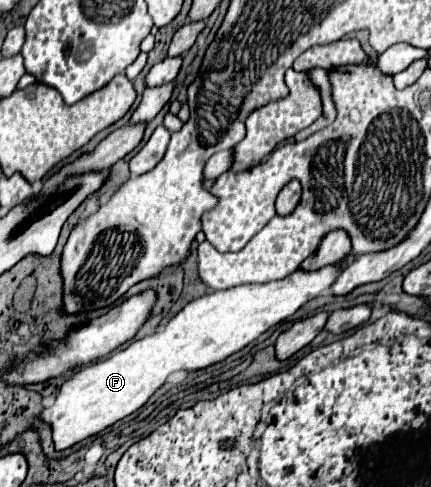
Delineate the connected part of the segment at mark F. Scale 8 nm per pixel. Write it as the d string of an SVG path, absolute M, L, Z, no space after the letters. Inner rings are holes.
M352 253L332 265L316 271L296 269L280 281L260 285L240 285L224 291L214 291L190 301L168 325L154 335L138 339L124 349L114 351L108 359L90 363L74 373L60 389L54 405L46 407L40 417L52 425L52 437L58 451L100 433L112 423L140 409L150 395L164 385L166 377L178 369L204 369L228 355L240 351L264 331L294 315L304 303L316 299L322 291L332 287L342 269L352 261Z

